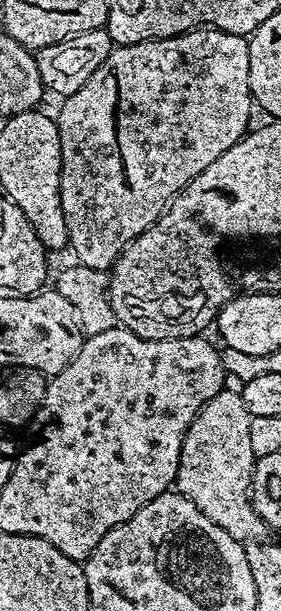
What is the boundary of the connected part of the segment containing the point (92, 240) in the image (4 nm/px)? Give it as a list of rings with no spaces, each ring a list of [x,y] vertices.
[[[205,26],[195,30],[187,30],[185,34],[170,36],[169,38],[155,38],[142,44],[130,44],[129,46],[116,46],[98,64],[98,72],[78,88],[78,92],[67,95],[60,106],[60,114],[55,115],[56,127],[60,133],[60,143],[62,144],[62,160],[60,161],[60,195],[62,196],[62,212],[66,212],[66,228],[68,229],[68,246],[76,253],[75,261],[86,268],[95,270],[111,271],[112,265],[116,263],[122,251],[144,230],[149,230],[153,224],[160,219],[166,207],[171,203],[180,191],[187,188],[190,180],[226,148],[233,146],[239,138],[243,138],[250,129],[248,121],[252,118],[254,103],[250,92],[250,52],[248,51],[248,38],[242,34],[231,34],[222,32],[214,26]]]

